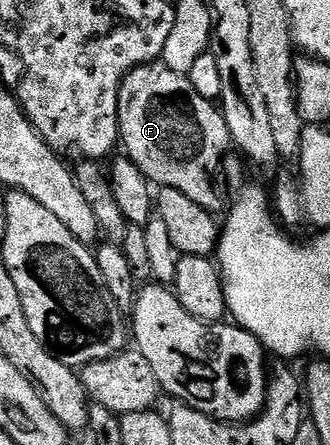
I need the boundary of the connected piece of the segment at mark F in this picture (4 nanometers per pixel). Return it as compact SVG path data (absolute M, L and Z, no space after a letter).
M163 62L143 64L132 68L124 76L118 94L118 118L120 119L120 144L128 159L135 162L138 170L146 174L153 185L179 190L186 198L198 202L208 212L220 214L225 211L224 184L220 181L220 167L224 155L230 152L230 141L224 115L213 101L202 98L187 76L170 70Z

